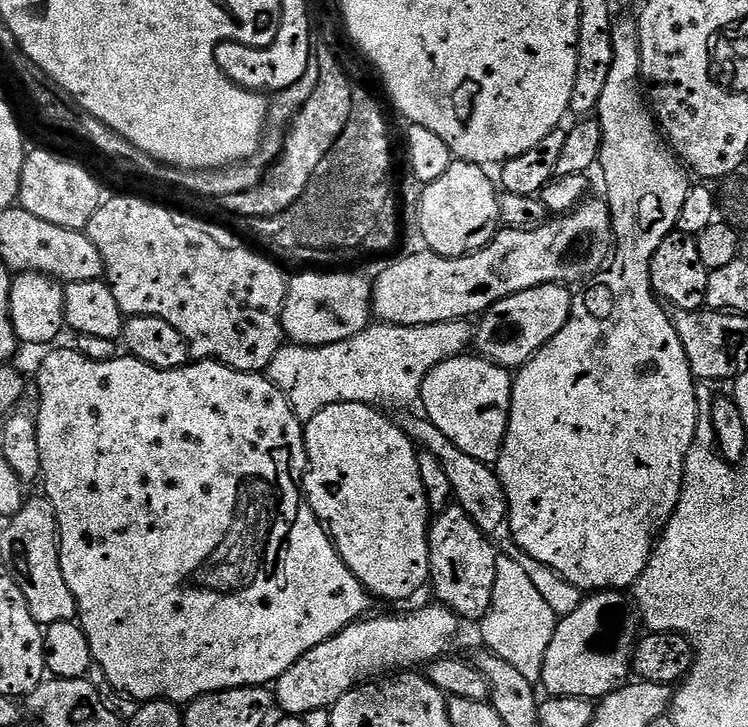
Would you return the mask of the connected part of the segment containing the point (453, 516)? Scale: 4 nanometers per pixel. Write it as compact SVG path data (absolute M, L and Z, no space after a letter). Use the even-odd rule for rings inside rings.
M449 506L431 521L428 530L428 557L430 558L430 588L436 591L435 599L450 611L456 613L461 621L479 622L490 610L494 598L494 570L498 548L491 544L489 537L480 531L478 525L469 518L466 510L458 506Z

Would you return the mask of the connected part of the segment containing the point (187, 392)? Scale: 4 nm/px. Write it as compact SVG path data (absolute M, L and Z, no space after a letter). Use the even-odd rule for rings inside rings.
M53 347L48 357L40 364L36 372L36 388L40 391L40 412L36 416L36 429L38 430L38 450L40 451L40 471L42 473L43 495L50 501L56 511L56 525L60 527L60 565L62 566L62 578L66 578L66 586L70 586L70 594L76 599L76 611L78 623L83 628L86 638L89 640L92 659L104 671L104 676L120 692L133 696L136 702L147 702L150 700L171 700L177 705L187 705L188 701L196 700L211 692L221 692L231 688L259 688L261 686L275 685L302 654L314 650L322 642L334 638L342 629L365 615L370 601L370 593L364 587L364 583L357 578L346 566L346 562L338 554L336 545L333 544L327 527L321 524L320 519L312 513L312 509L306 503L306 497L301 485L308 470L308 455L304 449L304 424L294 414L290 402L268 380L267 375L259 372L239 372L225 364L219 364L216 360L198 360L189 362L182 368L174 370L162 370L150 366L146 362L136 360L127 354L117 355L115 360L106 362L94 362L86 358L75 347L68 348Z

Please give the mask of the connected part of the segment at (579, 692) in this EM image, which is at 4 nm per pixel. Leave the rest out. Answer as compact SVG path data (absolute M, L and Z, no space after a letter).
M605 590L581 599L580 605L569 616L563 617L550 638L550 650L546 650L546 662L542 666L542 688L548 696L577 696L583 700L599 701L629 679L632 672L632 653L636 651L638 616L623 591Z

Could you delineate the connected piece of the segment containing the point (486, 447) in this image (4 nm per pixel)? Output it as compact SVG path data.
M459 354L448 358L437 365L423 380L420 391L420 404L424 406L425 417L431 421L446 438L454 442L463 453L478 458L487 464L499 459L500 448L504 442L509 424L509 406L511 404L511 373L498 365L489 362L478 354Z

